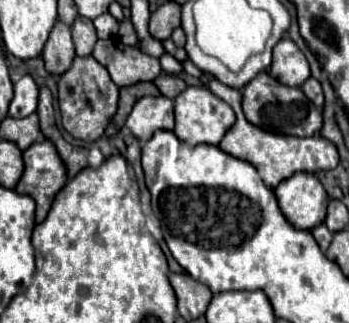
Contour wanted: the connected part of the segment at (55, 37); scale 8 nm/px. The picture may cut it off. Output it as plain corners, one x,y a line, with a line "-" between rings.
58,21
50,33
50,39
42,51
42,59
46,63
46,71
52,75
62,75
72,65
72,59
76,57
72,33
70,27

